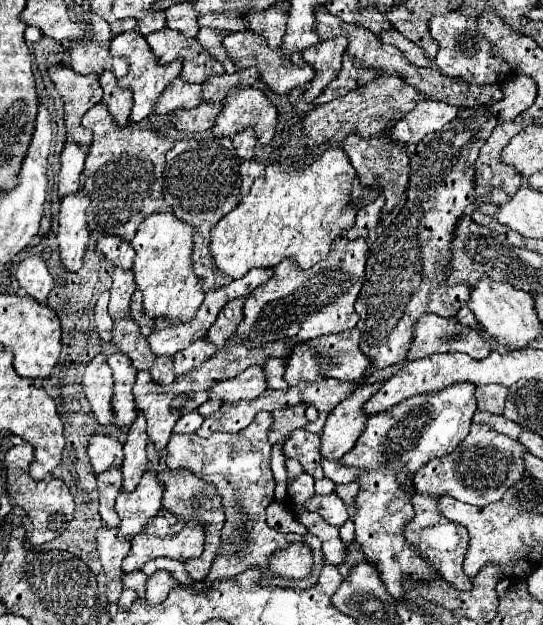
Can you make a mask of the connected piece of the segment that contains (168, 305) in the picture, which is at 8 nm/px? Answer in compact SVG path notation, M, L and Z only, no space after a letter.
M153 213L137 229L131 245L135 249L133 277L143 293L143 311L149 317L163 317L169 323L185 323L195 317L203 293L193 275L191 249L195 227L179 221L173 213Z

